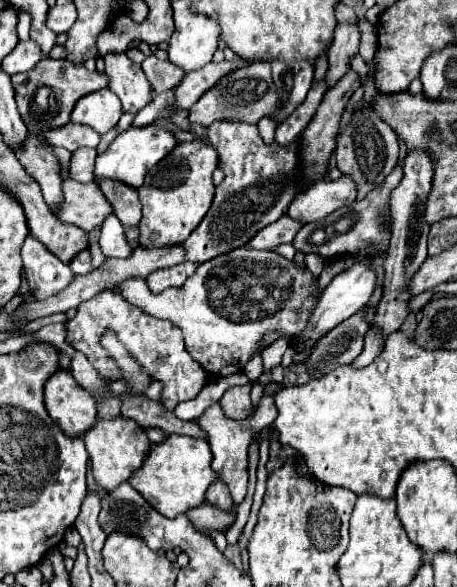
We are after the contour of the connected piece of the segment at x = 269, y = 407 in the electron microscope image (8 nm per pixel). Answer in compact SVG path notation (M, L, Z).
M264 396L258 404L258 418L250 420L230 420L224 416L220 404L214 404L212 408L208 408L198 424L206 430L208 434L208 444L212 450L212 470L216 470L220 474L220 478L226 482L226 486L230 488L234 506L242 504L244 496L246 496L246 482L248 482L248 444L252 440L254 434L258 434L264 426L270 426L276 418L276 406L274 406L274 396Z

